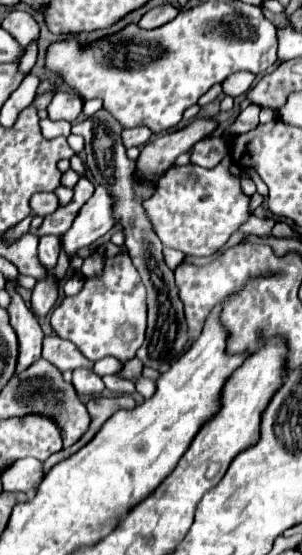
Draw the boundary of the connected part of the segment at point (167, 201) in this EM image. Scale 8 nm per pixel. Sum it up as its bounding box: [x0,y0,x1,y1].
[144,156,250,256]

